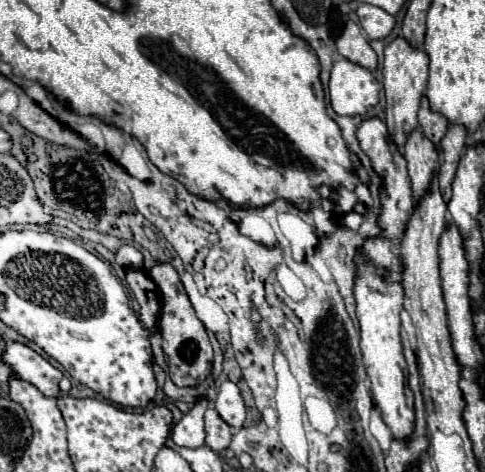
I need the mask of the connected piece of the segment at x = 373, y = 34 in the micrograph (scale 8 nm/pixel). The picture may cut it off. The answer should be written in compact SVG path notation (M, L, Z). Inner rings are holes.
M360 4L356 12L360 18L360 26L368 34L368 38L372 38L372 40L386 38L396 24L392 14L388 14L386 10L382 10L378 6L372 6L372 4Z

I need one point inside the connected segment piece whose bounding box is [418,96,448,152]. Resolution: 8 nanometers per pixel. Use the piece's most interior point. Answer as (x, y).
(433, 126)

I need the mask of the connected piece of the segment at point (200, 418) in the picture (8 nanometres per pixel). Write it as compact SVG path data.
M200 396L196 398L194 408L182 416L182 420L172 430L172 440L176 446L186 448L198 448L204 444L206 432L204 432L204 412L208 408L208 398Z

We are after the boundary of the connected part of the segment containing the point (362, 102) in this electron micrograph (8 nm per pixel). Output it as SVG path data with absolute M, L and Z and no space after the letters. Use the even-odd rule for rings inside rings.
M338 58L330 72L330 106L338 116L362 116L378 104L380 84L374 74L346 58Z

